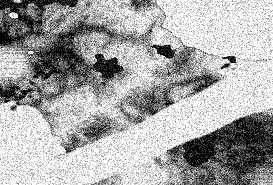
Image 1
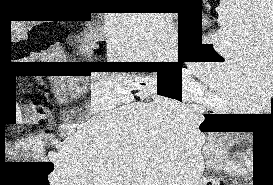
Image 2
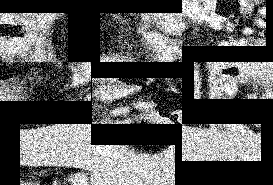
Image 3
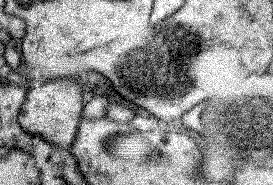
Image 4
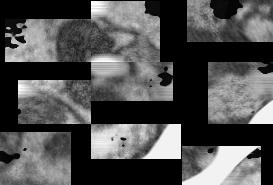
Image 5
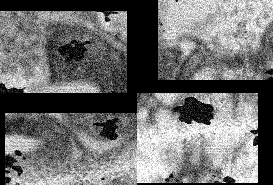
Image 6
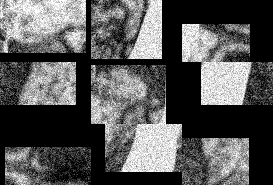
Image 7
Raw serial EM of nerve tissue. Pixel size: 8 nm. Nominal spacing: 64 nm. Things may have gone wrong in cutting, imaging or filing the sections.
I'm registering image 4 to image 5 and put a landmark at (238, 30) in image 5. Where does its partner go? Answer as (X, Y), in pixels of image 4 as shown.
(14, 68)

